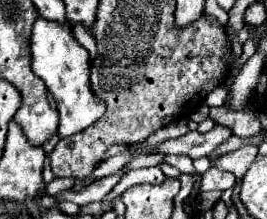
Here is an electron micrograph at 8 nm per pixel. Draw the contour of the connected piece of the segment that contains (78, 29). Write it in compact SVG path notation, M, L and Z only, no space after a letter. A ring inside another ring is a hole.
M78 23L73 26L73 32L78 42L84 48L86 48L86 50L90 54L90 62L92 63L92 60L96 58L98 52L97 52L96 42L91 32L88 29L86 29L81 23Z

